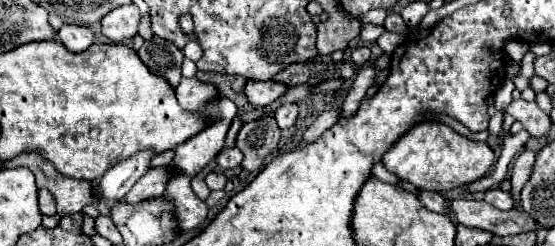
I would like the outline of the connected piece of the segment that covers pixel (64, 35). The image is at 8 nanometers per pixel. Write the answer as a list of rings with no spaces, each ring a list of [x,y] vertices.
[[[64,24],[58,30],[58,38],[70,52],[84,52],[94,44],[94,32],[88,26]]]

